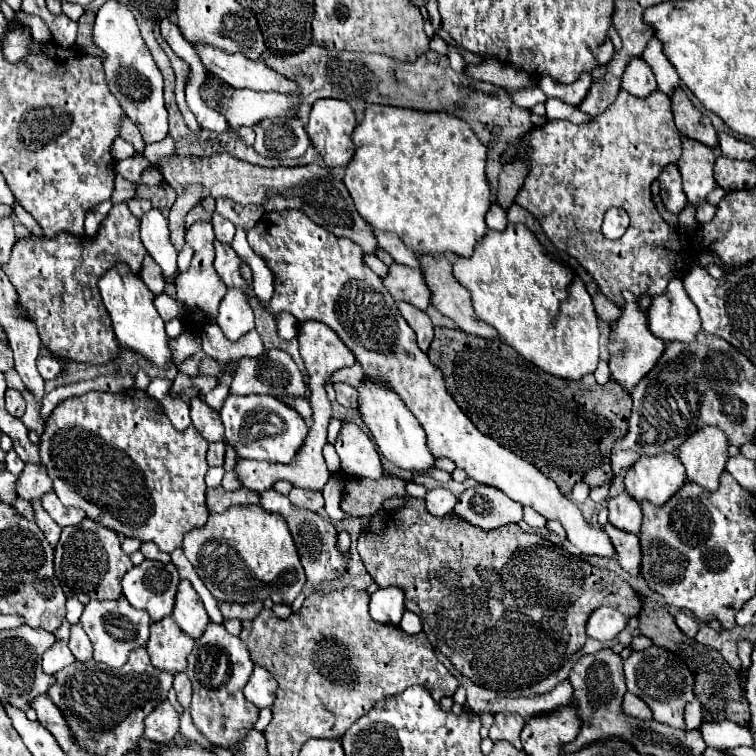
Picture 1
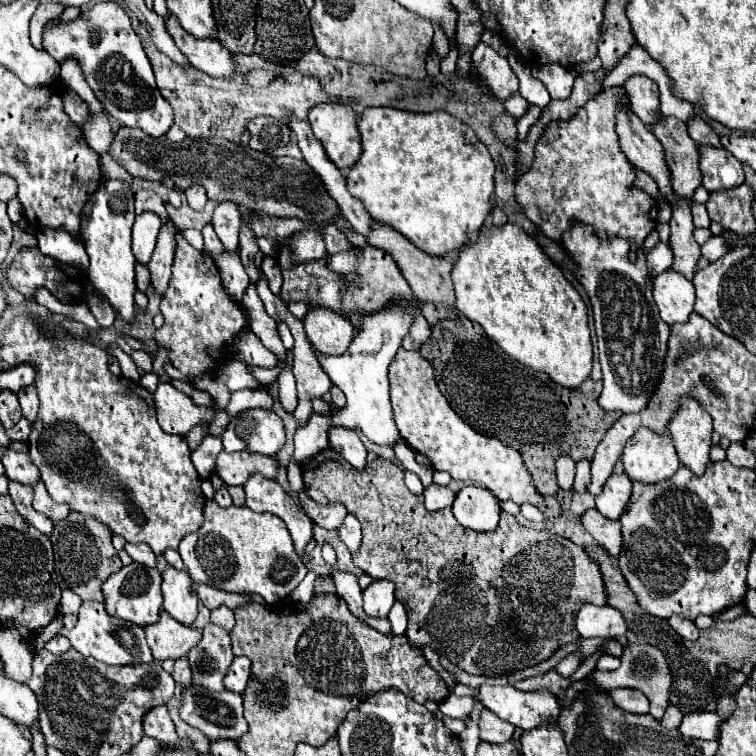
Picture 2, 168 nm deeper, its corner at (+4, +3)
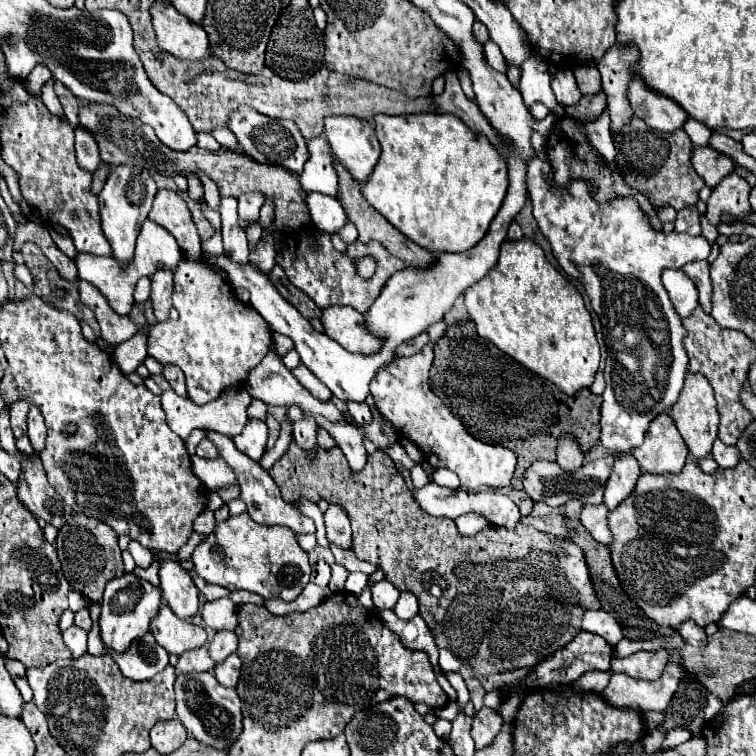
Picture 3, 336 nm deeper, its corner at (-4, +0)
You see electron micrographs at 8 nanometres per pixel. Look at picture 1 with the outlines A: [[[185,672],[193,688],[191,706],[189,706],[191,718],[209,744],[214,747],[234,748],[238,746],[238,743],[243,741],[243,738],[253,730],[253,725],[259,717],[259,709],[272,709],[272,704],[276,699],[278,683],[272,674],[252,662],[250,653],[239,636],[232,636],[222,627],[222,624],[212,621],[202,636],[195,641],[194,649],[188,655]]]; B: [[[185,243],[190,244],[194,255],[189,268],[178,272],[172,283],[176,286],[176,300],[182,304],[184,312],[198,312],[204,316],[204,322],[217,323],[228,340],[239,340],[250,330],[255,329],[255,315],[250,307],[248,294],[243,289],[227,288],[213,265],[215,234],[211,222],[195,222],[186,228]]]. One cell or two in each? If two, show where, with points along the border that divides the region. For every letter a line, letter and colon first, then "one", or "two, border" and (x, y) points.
A: two, border (254, 664), (242, 692), (249, 701), (259, 708)
B: two, border (227, 288), (218, 307), (216, 314), (217, 322)

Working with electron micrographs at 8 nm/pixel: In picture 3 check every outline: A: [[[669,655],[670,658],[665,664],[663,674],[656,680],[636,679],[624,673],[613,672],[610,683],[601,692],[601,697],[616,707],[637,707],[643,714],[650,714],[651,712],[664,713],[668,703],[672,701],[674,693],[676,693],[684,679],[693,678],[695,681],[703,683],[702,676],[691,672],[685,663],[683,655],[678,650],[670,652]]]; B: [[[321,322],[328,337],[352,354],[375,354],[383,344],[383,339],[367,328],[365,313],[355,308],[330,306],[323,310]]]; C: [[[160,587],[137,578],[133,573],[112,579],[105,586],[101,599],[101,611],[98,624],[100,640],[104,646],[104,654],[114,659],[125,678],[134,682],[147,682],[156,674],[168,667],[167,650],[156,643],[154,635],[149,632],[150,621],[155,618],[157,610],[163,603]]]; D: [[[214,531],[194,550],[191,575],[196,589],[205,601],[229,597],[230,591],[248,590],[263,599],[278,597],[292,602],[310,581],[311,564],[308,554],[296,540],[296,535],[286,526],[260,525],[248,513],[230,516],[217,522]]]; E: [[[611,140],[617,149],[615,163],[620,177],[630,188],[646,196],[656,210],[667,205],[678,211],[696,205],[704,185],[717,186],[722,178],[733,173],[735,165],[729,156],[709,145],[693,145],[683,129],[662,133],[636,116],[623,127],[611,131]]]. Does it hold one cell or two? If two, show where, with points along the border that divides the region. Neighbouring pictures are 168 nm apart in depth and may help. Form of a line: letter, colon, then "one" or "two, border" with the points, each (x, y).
A: one
B: one
C: two, border (148, 632), (136, 637), (123, 652), (110, 650), (107, 653)
D: two, border (193, 573), (206, 581), (223, 585), (230, 590)
E: two, border (693, 145), (690, 163), (705, 184)

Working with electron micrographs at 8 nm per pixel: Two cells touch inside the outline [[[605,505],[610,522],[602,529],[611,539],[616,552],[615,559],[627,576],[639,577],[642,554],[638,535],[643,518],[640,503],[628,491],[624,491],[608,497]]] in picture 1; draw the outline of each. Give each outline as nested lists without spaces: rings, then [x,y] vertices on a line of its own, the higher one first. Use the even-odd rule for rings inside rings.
[[[628,491],[608,497],[605,505],[608,508],[609,524],[616,529],[639,535],[643,513],[640,503]]]
[[[612,524],[602,526],[605,534],[611,539],[616,552],[615,559],[627,572],[627,576],[640,576],[641,548],[638,535],[616,529]]]

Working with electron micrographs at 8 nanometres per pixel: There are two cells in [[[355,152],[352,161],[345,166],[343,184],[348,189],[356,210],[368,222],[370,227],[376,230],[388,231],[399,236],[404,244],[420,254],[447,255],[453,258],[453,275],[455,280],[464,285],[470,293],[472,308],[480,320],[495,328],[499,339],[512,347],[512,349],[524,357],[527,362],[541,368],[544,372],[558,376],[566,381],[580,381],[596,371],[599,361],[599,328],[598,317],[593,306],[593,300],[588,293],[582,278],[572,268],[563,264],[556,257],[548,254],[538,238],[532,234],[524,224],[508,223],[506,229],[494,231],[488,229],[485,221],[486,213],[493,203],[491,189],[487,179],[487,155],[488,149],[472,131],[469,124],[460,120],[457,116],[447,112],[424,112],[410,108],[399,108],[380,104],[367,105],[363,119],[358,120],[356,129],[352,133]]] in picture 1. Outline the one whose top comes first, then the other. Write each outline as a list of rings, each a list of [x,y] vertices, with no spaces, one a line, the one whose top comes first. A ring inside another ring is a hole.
[[[371,104],[367,105],[363,119],[358,120],[356,129],[352,133],[352,141],[354,141],[355,152],[352,161],[345,166],[346,171],[343,176],[343,184],[348,189],[356,210],[368,222],[370,227],[397,234],[408,248],[420,254],[447,255],[452,258],[468,258],[471,256],[476,245],[488,231],[485,217],[493,200],[486,173],[488,149],[478,140],[476,133],[472,131],[469,124],[464,122],[464,120],[460,120],[457,116],[444,111],[424,112],[410,108]]]
[[[508,223],[506,229],[488,229],[468,258],[452,260],[455,280],[470,293],[480,320],[495,328],[499,339],[527,362],[566,381],[580,381],[596,371],[599,361],[598,317],[582,278],[572,268],[548,254],[524,224]]]

